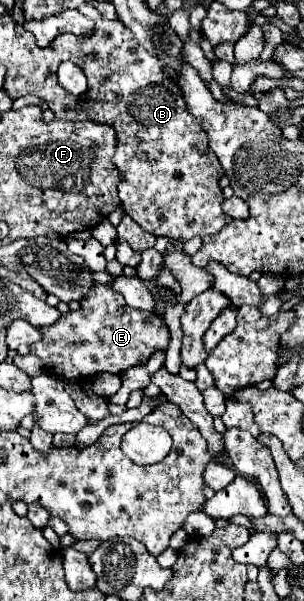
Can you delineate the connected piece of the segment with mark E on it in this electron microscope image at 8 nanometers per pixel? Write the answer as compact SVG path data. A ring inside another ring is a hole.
M93 283L87 297L83 297L79 303L81 303L81 307L77 311L67 311L53 325L41 327L39 331L41 331L43 339L31 345L31 353L37 355L43 361L45 369L49 373L57 375L59 379L87 381L89 377L93 377L97 373L123 375L129 367L147 363L155 351L167 351L167 347L169 347L167 325L159 317L157 317L157 321L153 321L153 313L149 313L149 311L139 311L139 309L127 307L127 303L123 303L123 297L115 295L115 291L111 291L111 287Z

